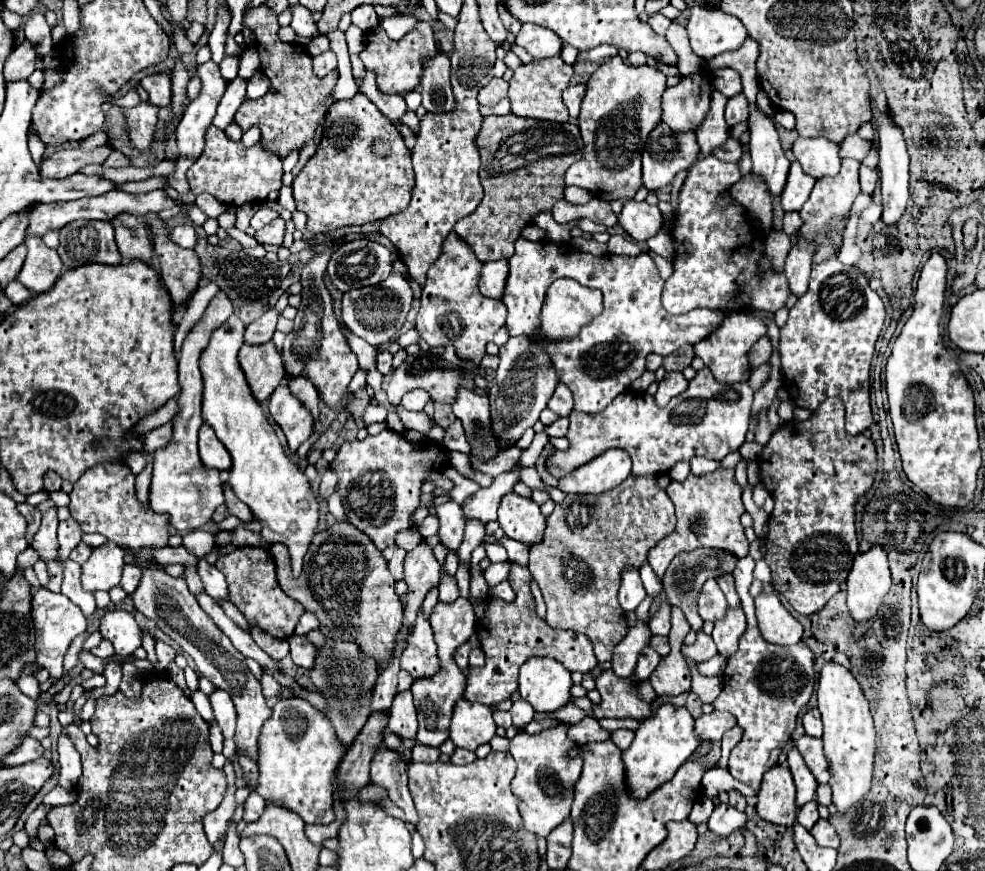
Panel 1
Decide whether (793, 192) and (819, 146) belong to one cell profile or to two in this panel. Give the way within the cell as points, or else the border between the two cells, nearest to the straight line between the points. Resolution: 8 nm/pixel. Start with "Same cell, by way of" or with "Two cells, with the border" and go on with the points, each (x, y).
Two cells, with the border (797, 162), (802, 166), (802, 171), (804, 171), (804, 173), (806, 173), (806, 175), (809, 176), (809, 178), (814, 178), (817, 180)

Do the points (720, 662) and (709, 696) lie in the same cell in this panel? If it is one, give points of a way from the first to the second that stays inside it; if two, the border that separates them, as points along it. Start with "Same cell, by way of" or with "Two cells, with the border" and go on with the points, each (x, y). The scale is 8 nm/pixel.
Two cells, with the border (697, 664), (698, 671), (700, 671), (700, 673), (702, 675), (705, 675), (706, 677), (716, 677), (716, 675), (723, 676)

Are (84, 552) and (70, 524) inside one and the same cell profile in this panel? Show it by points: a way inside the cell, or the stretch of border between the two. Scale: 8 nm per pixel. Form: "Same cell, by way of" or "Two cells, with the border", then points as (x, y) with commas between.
Two cells, with the border (69, 560), (72, 549), (74, 549), (74, 547), (77, 547), (82, 541)

